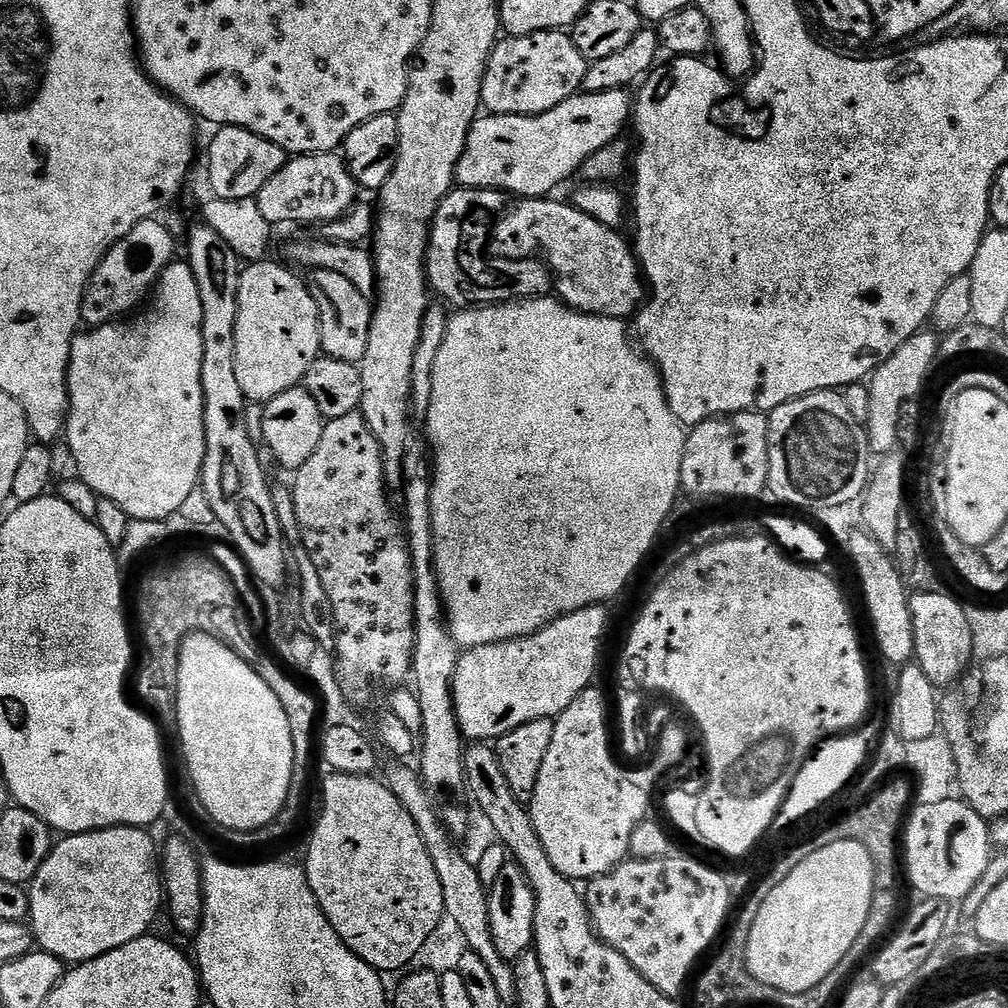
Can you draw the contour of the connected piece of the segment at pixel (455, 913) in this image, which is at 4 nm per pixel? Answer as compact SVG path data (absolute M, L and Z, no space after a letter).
M392 768L388 772L388 776L386 775L386 783L388 786L388 789L391 790L392 793L395 794L395 796L398 798L398 802L402 802L402 806L406 810L406 814L410 814L410 818L414 818L414 826L418 826L418 834L422 834L422 842L426 842L426 850L430 854L430 862L434 862L434 870L438 870L438 882L442 882L442 898L444 899L444 911L446 913L447 919L450 921L453 920L454 923L456 923L456 928L458 931L461 932L462 935L464 935L464 940L466 943L467 951L473 952L474 954L478 954L478 958L482 958L482 962L486 962L487 969L490 970L491 976L494 978L494 983L496 985L496 989L498 990L498 994L504 1001L506 1002L512 1002L516 999L516 979L514 978L514 970L512 969L512 964L504 957L500 955L498 952L497 947L494 944L494 938L491 937L491 930L490 930L490 914L488 913L488 895L489 893L486 891L486 889L482 886L482 878L478 874L478 870L476 869L476 864L473 863L473 861L468 861L466 857L463 856L462 853L460 853L460 848L458 845L455 844L457 841L454 839L453 833L446 831L444 829L444 825L441 821L440 814L437 808L437 805L434 803L432 805L432 800L430 797L428 797L429 789L426 787L424 789L424 784L422 781L420 781L420 776L418 773L415 772L412 768Z

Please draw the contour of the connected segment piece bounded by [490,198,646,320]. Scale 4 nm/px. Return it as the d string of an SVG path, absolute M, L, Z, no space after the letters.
M524 198L517 203L520 204L517 208L509 207L497 219L501 220L497 222L492 236L490 232L491 251L493 248L496 251L493 253L501 260L527 260L539 254L543 263L548 265L555 295L576 312L615 320L635 317L646 299L646 285L640 271L640 263L636 260L636 253L630 247L629 241L627 244L619 236L621 233L617 229L607 228L571 202L563 204L560 200L552 199L556 198Z

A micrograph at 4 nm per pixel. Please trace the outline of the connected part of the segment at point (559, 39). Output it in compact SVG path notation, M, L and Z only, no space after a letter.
M567 31L505 35L488 59L480 103L494 116L541 116L583 89L588 65Z

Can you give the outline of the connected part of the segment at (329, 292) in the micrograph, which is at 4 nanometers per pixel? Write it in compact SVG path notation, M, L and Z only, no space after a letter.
M317 268L307 275L310 298L314 298L318 306L321 353L330 359L359 365L360 359L366 354L366 342L370 339L373 301L362 295L349 279L342 278L331 270Z

